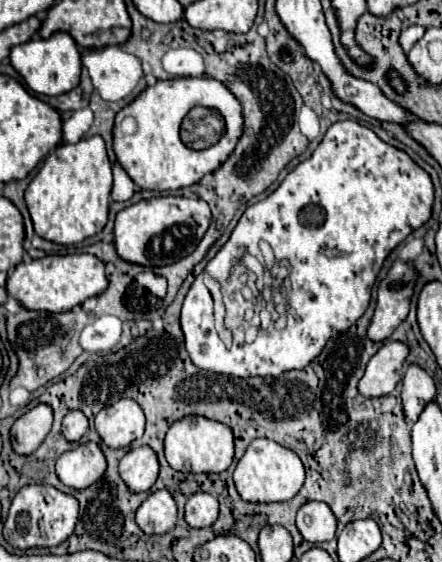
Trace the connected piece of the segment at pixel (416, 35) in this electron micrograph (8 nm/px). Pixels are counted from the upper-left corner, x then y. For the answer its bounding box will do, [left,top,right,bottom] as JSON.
[400,26,426,52]

